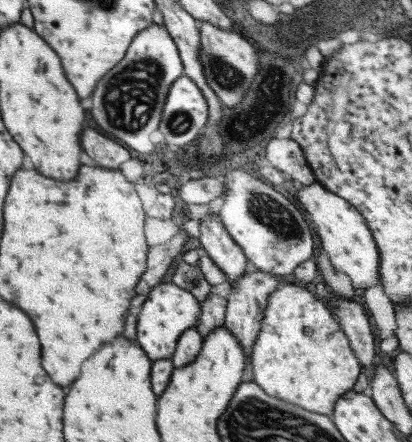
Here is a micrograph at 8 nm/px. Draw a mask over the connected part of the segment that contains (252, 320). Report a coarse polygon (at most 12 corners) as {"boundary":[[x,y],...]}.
{"boundary":[[248,267],[229,282],[224,326],[247,356],[276,276]]}

